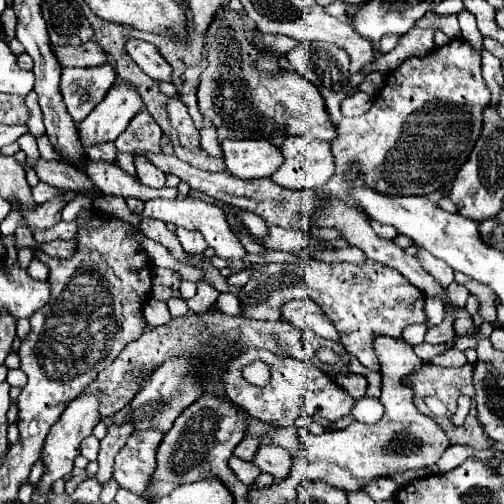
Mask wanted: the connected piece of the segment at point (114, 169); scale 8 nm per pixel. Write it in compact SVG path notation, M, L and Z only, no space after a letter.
M90 162L86 166L86 174L94 182L94 186L100 188L104 194L120 194L124 198L136 196L136 198L140 198L143 201L157 197L174 200L178 196L177 187L154 189L141 185L136 178L132 178L124 170L120 170L118 164Z

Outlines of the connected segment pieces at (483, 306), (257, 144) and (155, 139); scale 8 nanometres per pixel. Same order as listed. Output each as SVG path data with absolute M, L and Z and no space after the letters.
M456 272L456 282L468 286L468 290L480 298L480 314L482 314L482 318L486 322L496 322L496 308L494 308L496 296L494 296L494 292L490 292L484 284L478 284L476 280L470 280L468 276L464 276L460 272Z
M224 140L226 168L238 178L268 178L282 164L282 154L268 140Z
M138 112L128 128L118 136L114 142L118 152L128 152L128 154L146 154L146 152L162 152L160 146L162 130L158 124L150 118L148 112Z

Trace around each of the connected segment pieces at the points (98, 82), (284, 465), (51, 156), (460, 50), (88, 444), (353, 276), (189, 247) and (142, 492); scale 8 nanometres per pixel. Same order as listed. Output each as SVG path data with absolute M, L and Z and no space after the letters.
M102 64L96 68L64 68L60 92L72 120L80 124L88 112L100 104L114 82L116 70L112 64Z
M262 444L254 454L254 464L262 470L272 474L276 480L282 480L286 472L290 472L290 452L278 444Z
M46 133L37 138L40 155L45 160L60 160L60 156L56 154L53 146L51 145Z
M456 38L450 44L430 52L430 56L410 58L394 72L388 72L384 78L382 90L376 94L372 108L356 118L344 118L338 124L336 138L332 144L332 154L336 158L336 174L316 192L322 202L344 202L356 210L360 206L350 196L350 188L346 184L344 166L356 164L364 184L372 190L386 196L428 196L444 186L450 186L460 166L468 160L474 142L478 140L478 132L482 128L482 108L490 102L490 90L486 88L480 74L480 56L466 44Z
M88 436L86 440L82 440L82 444L80 444L80 454L82 456L86 456L88 460L96 460L96 456L98 456L98 438L96 436Z
M304 260L298 264L262 264L256 266L256 274L242 290L246 294L244 300L240 300L242 314L244 318L254 320L280 320L282 304L296 298L314 300L336 324L336 328L342 330L342 336L346 336L342 344L348 346L348 352L356 354L358 360L370 370L380 368L372 348L372 336L400 336L406 326L422 324L426 320L422 292L418 292L412 284L406 284L406 278L400 272L374 264L372 260L362 266L322 264L314 260Z
M178 228L178 230L176 230L176 236L178 236L178 240L180 240L180 244L182 244L182 248L184 248L186 252L200 254L200 252L204 252L204 250L208 248L206 240L202 240L202 234L198 234L198 232L190 232L190 230Z
M136 430L130 436L114 460L114 480L122 488L146 498L146 480L154 474L154 456L160 440L162 432L158 430Z

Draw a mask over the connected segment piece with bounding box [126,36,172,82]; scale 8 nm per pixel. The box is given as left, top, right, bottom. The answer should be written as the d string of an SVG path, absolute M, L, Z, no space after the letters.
M126 36L126 50L128 50L130 58L132 58L150 78L170 82L172 68L170 68L168 62L160 56L160 52L156 50L154 44L146 44L144 40L136 40L136 38L132 38L132 36Z

